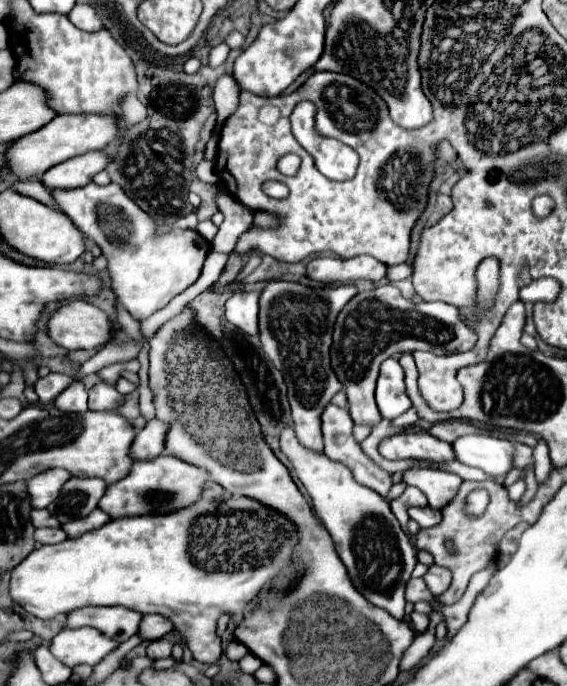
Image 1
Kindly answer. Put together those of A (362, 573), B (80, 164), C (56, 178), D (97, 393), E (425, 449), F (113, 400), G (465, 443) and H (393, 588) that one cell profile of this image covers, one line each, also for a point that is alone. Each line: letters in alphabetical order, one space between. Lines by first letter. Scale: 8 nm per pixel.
A H
B C
D F
E
G

